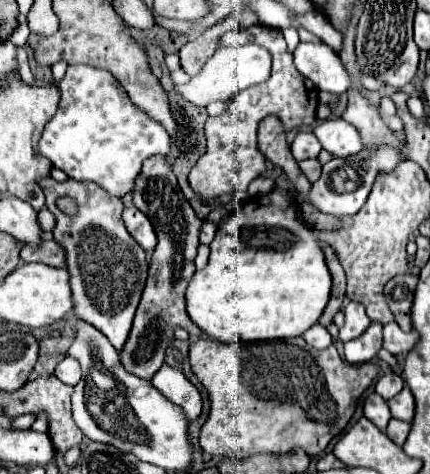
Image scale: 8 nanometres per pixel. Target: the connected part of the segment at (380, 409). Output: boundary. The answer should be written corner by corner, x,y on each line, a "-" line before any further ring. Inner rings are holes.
369,394
363,410
365,410
365,418
369,418
381,432
385,432
389,420
391,420
391,412
389,412
387,402
377,394

